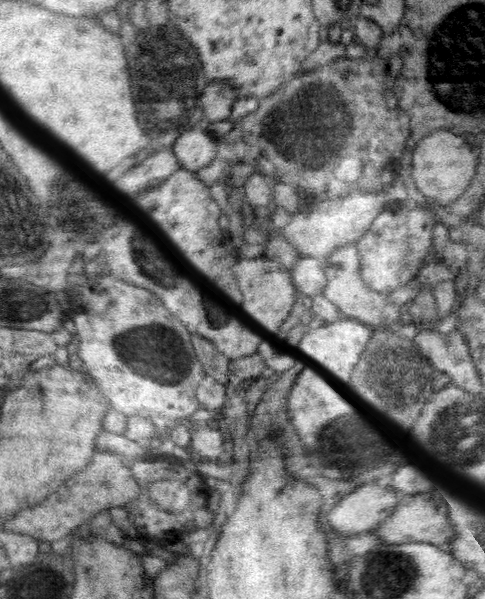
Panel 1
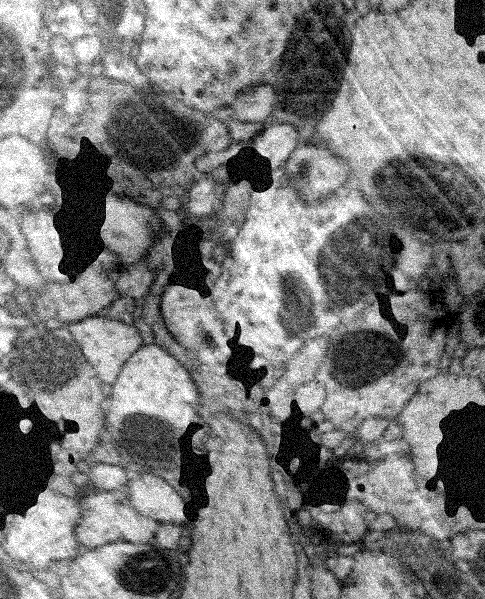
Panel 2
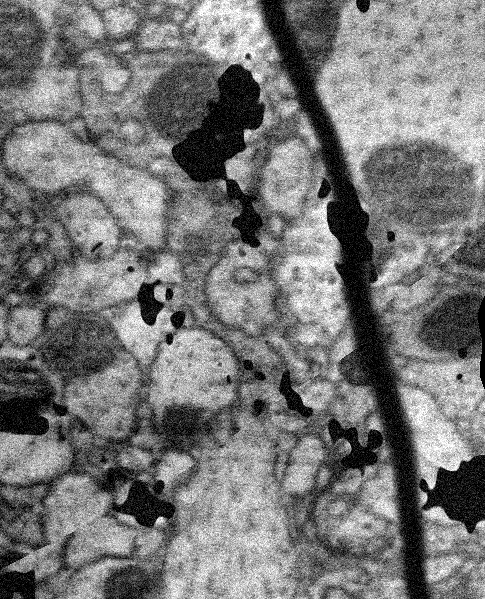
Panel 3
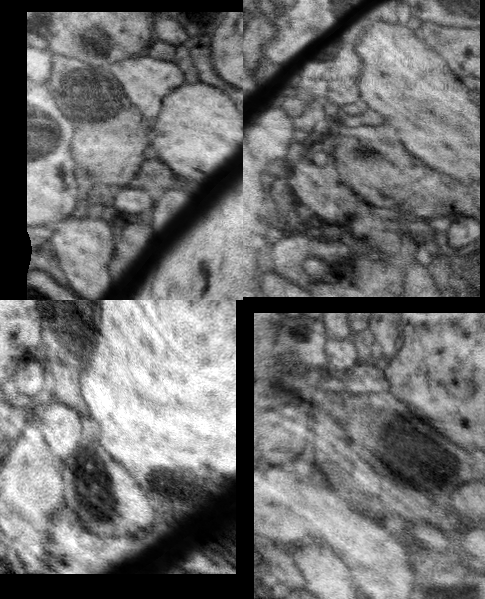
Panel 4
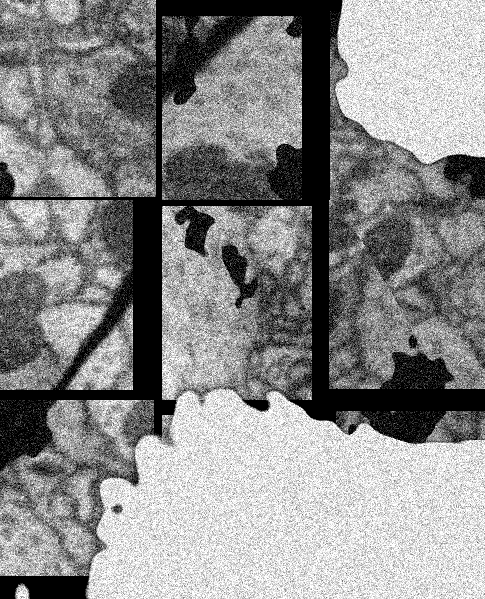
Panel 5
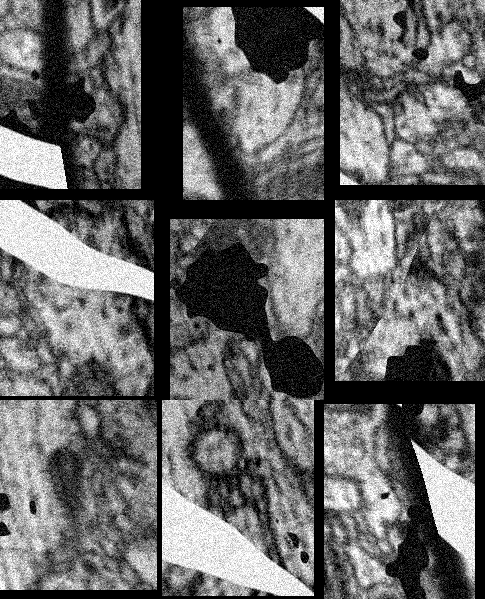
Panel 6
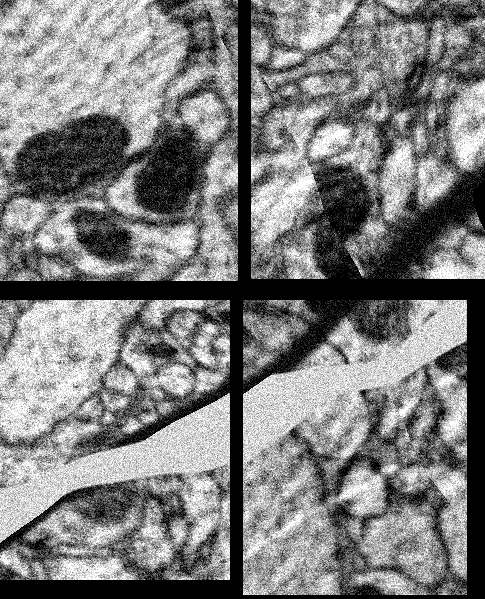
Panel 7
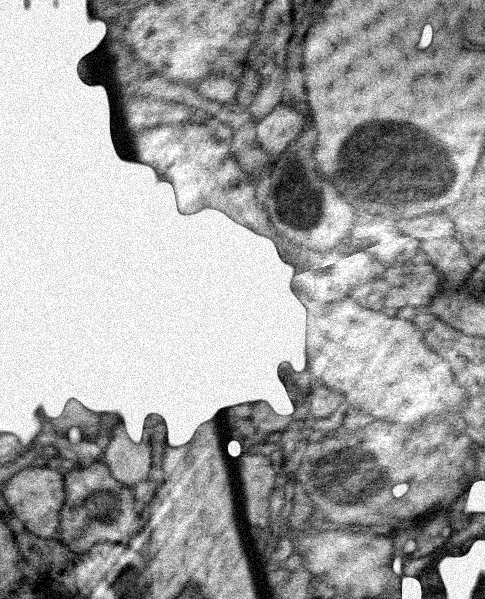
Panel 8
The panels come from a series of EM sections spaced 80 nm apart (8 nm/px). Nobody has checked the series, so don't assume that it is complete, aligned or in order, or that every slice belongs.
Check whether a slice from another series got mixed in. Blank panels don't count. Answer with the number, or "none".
6

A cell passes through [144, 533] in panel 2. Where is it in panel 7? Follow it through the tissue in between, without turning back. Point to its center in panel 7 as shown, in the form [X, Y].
[409, 541]

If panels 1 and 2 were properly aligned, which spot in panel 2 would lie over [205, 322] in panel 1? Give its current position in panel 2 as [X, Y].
[312, 326]

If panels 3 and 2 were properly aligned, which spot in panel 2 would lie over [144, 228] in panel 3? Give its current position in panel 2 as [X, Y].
[110, 242]

